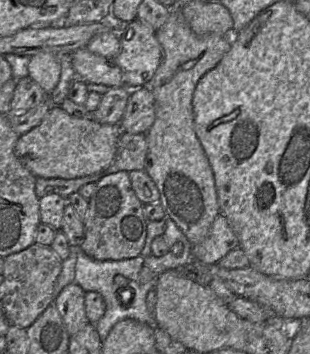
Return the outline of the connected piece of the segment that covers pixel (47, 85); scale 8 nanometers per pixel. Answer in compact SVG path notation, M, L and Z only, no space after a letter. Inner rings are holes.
M40 52L31 56L28 72L28 76L49 95L60 80L59 55L51 52Z

